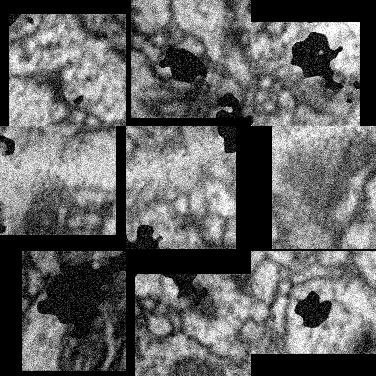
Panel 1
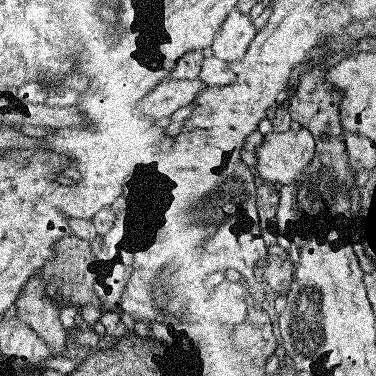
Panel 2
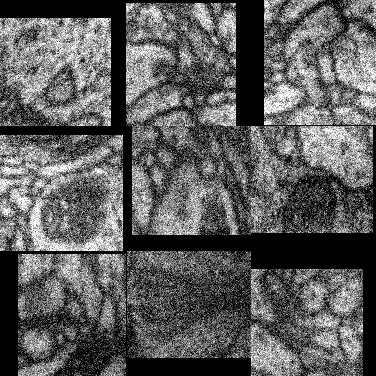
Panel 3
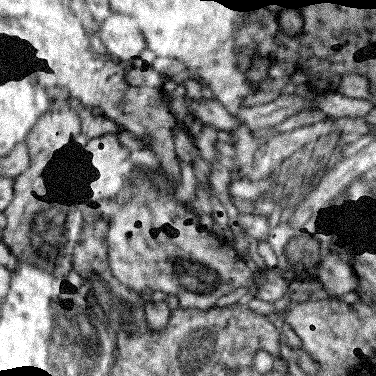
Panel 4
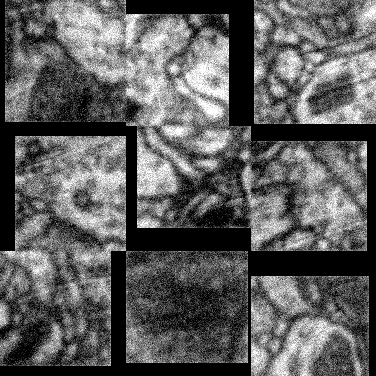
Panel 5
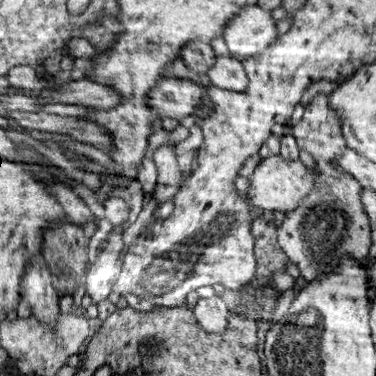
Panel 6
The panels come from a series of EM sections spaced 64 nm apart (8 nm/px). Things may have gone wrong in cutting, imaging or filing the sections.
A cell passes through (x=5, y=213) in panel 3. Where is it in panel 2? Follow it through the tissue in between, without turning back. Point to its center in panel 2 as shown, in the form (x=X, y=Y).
(x=114, y=326)

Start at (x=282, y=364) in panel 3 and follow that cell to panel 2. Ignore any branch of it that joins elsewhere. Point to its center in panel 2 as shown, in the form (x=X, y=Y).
(x=279, y=158)

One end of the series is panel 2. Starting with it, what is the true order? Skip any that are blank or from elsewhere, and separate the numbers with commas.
2, 6, 4, 1, 5, 3

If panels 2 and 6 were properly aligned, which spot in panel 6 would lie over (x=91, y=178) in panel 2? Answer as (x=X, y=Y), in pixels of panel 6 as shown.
(x=109, y=157)

